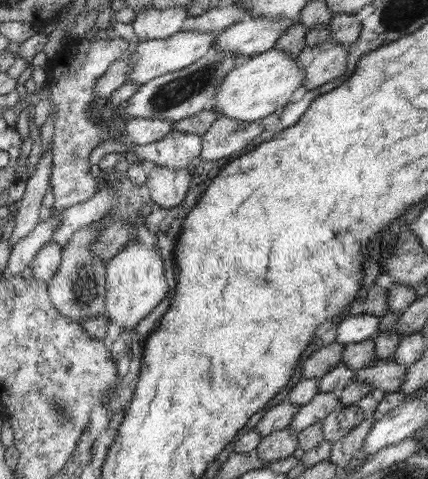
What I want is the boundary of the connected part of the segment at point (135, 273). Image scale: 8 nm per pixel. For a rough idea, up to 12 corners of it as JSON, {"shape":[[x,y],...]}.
{"shape":[[126,244],[106,262],[105,317],[124,333],[169,285],[157,247]]}

